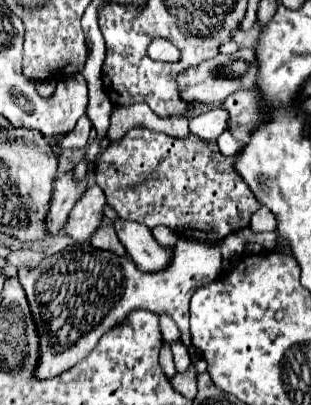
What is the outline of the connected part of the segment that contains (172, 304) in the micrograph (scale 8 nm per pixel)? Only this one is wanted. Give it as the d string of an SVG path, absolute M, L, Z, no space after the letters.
M179 238L171 262L157 272L141 272L129 256L97 250L89 242L67 246L65 250L47 256L47 260L33 272L21 268L19 282L27 294L33 322L37 316L39 324L45 328L37 330L39 360L35 366L35 378L55 378L73 368L87 358L103 334L121 326L133 310L149 310L157 316L167 314L175 320L179 330L189 336L189 298L199 288L217 280L219 272L219 244L211 246L191 238Z

